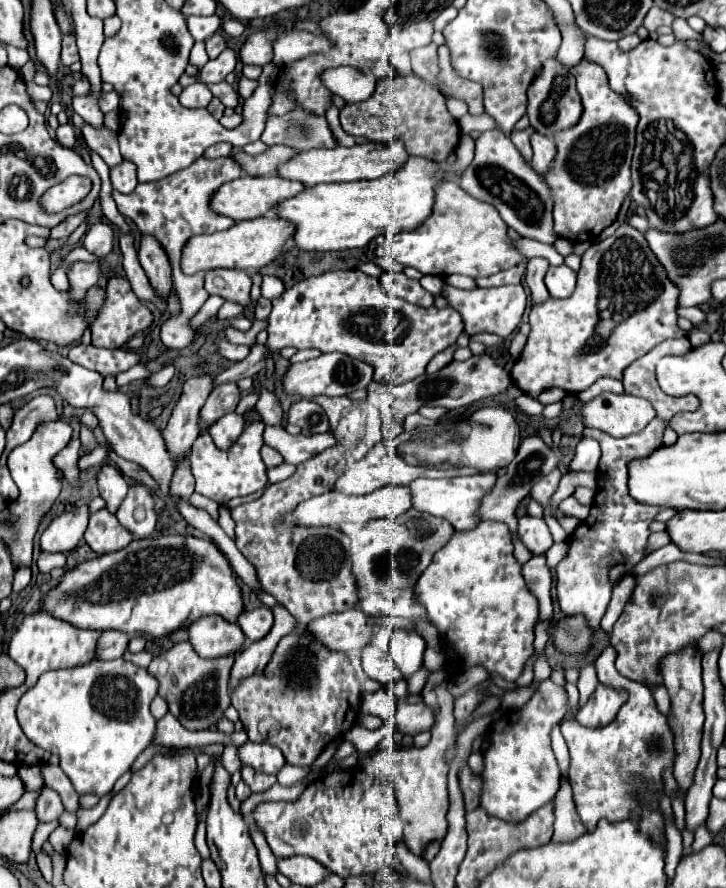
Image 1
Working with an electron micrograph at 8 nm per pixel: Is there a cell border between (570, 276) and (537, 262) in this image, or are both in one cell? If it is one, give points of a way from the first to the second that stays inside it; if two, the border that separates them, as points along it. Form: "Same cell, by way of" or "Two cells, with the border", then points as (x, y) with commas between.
Two cells, with the border (550, 297), (544, 279), (546, 273), (548, 272), (548, 269), (551, 266)

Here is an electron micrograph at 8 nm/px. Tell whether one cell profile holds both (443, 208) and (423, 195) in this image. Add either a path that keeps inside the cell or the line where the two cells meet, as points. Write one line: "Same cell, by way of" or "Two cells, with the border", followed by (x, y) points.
Two cells, with the border (394, 235), (397, 235), (398, 233), (404, 231), (413, 231), (418, 225), (421, 225), (432, 214), (432, 209), (435, 203), (435, 186), (442, 179)

